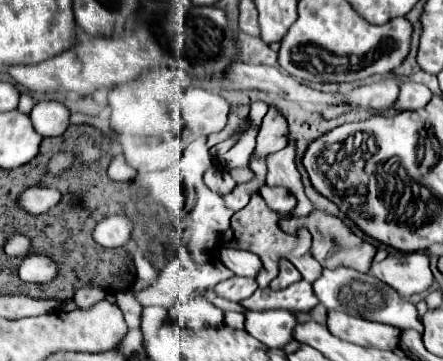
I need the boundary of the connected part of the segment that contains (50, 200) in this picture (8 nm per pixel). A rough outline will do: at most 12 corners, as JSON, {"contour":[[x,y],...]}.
{"contour":[[30,187],[18,199],[32,215],[45,213],[61,201],[59,191]]}

